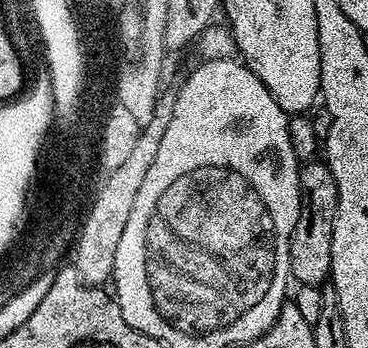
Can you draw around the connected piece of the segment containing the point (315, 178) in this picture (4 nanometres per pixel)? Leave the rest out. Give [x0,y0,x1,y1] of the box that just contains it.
[289,160,337,287]

